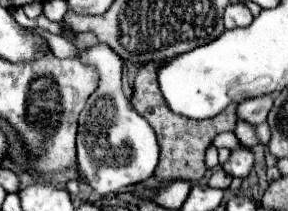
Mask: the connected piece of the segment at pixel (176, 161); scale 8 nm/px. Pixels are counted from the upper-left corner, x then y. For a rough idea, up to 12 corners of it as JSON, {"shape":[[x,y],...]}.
{"shape":[[158,64],[138,70],[132,106],[160,144],[158,180],[198,182],[214,136],[234,130],[236,104],[190,120],[166,106]]}

